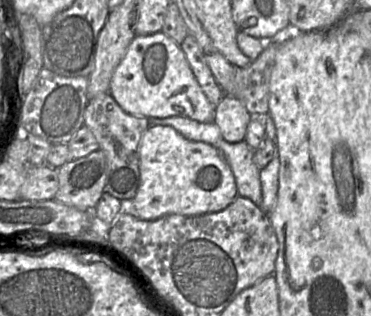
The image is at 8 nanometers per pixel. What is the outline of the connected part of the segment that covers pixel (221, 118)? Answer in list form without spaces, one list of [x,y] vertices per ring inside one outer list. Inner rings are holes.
[[[224,95],[215,106],[212,122],[228,143],[244,141],[250,113],[234,96]]]

